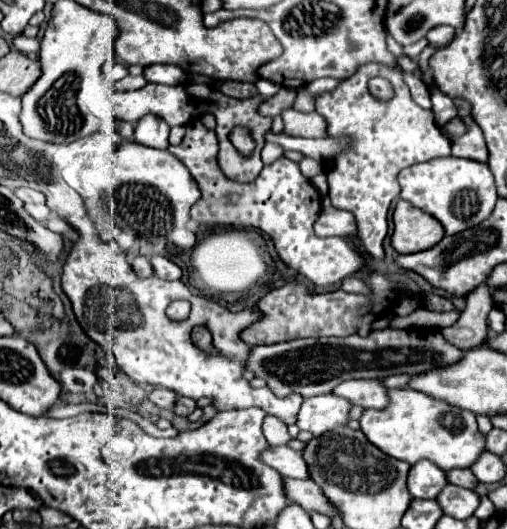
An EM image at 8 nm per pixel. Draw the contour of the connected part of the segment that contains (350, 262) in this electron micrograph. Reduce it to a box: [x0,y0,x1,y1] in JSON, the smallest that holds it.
[168,120,370,286]

